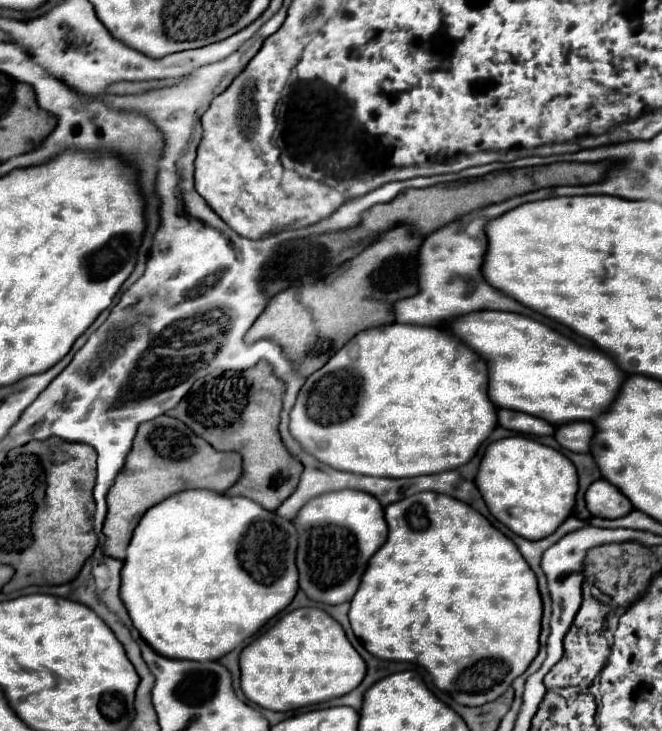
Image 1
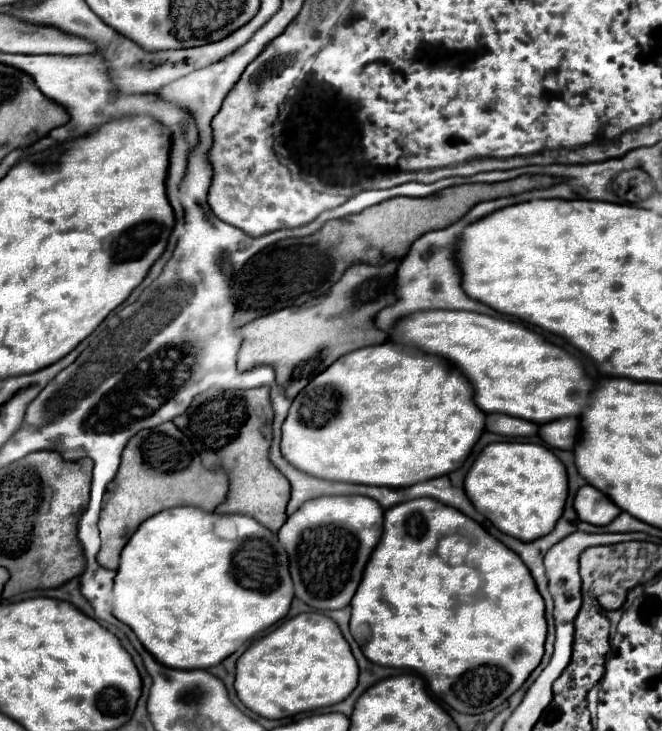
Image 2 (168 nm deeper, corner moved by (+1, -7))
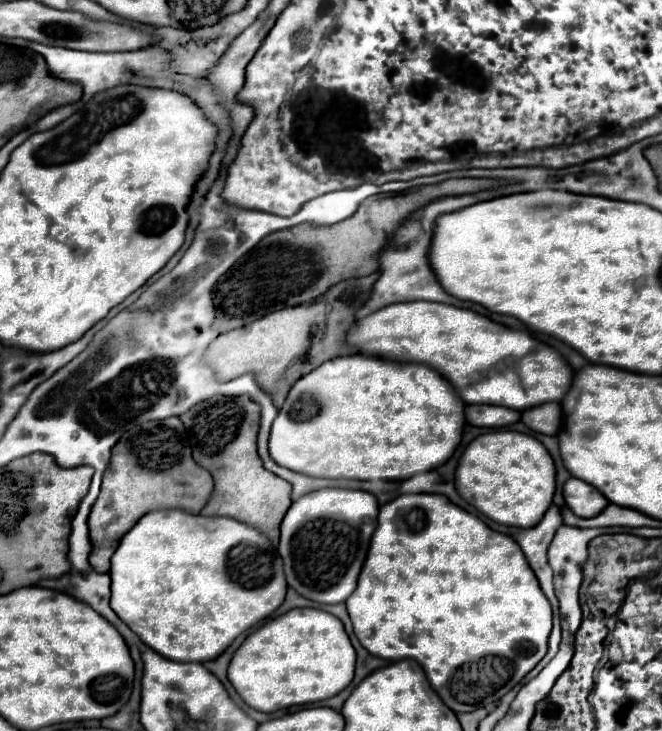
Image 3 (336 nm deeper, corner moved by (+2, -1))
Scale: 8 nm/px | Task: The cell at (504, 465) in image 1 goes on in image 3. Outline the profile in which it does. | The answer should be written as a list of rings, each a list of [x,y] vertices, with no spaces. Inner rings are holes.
[[[491,431],[473,439],[455,471],[457,493],[489,519],[511,527],[533,527],[555,495],[555,463],[541,441],[517,431]]]

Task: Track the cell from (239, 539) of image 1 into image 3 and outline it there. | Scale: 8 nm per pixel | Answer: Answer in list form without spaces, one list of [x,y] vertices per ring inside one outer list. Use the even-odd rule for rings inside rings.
[[[181,509],[151,511],[121,539],[111,557],[111,609],[139,639],[173,661],[211,661],[235,637],[271,617],[283,603],[287,581],[283,563],[267,535],[231,517],[203,517]]]

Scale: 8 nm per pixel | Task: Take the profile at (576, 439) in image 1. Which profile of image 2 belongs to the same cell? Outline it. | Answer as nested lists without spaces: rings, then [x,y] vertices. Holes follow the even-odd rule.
[[[566,417],[566,421],[550,421],[550,425],[540,425],[538,435],[550,447],[572,449],[578,437],[578,427],[576,417]]]

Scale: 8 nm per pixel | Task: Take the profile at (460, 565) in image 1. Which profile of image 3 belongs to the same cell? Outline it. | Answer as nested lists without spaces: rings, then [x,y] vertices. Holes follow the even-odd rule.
[[[419,493],[419,495],[401,495],[389,503],[385,503],[379,511],[379,525],[373,533],[371,547],[367,553],[367,559],[363,563],[357,589],[347,599],[347,611],[353,621],[355,635],[359,643],[371,653],[381,659],[399,661],[399,659],[415,659],[425,669],[431,687],[441,695],[443,703],[453,711],[475,711],[479,707],[485,707],[489,703],[497,703],[505,693],[509,693],[547,653],[547,637],[551,633],[551,605],[545,599],[537,577],[533,575],[529,563],[525,563],[525,555],[521,555],[521,547],[503,533],[497,533],[489,529],[481,519],[473,517],[471,513],[463,511],[461,507],[453,505],[443,495],[431,495],[431,493]]]

